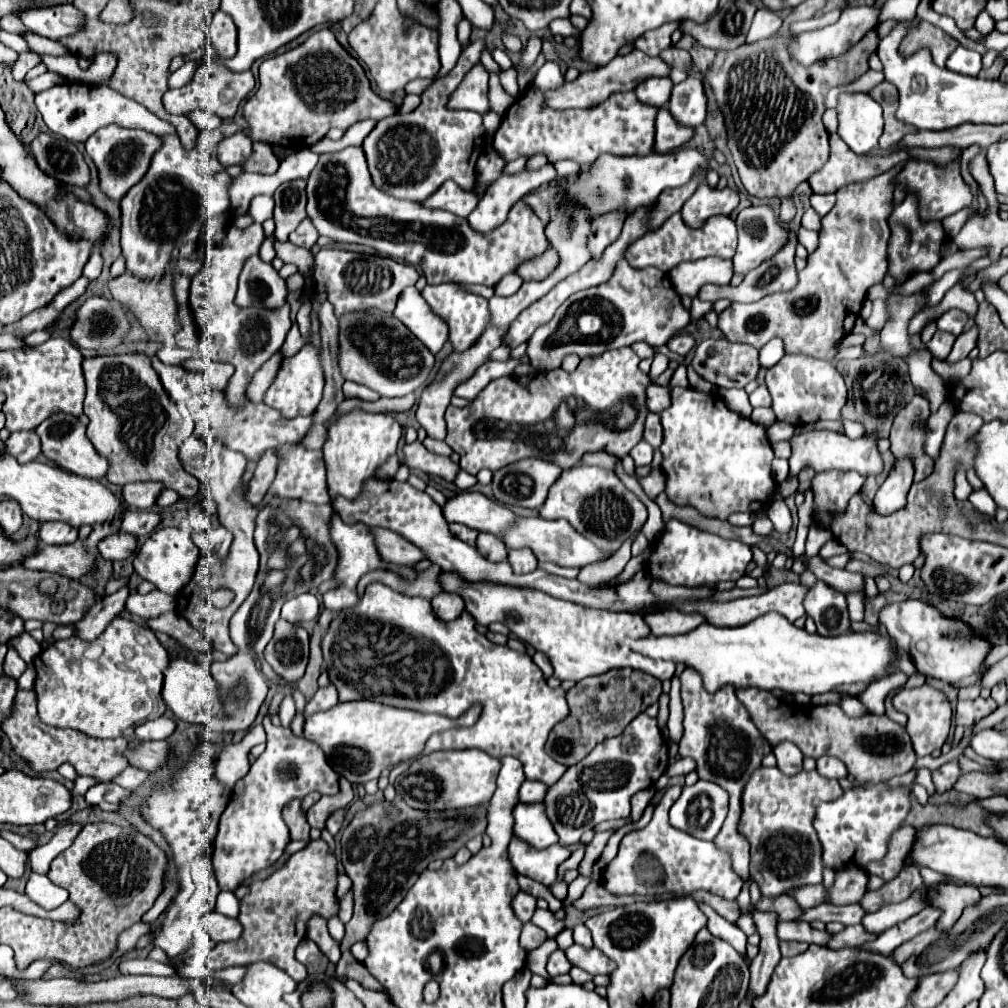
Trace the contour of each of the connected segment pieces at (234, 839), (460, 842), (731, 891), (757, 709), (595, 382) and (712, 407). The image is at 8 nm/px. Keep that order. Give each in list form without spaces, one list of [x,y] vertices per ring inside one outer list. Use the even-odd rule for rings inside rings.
[[[263,719],[267,731],[265,751],[251,763],[249,773],[235,783],[227,809],[219,821],[219,833],[213,853],[213,869],[223,891],[235,891],[245,879],[257,871],[271,867],[285,851],[289,831],[281,819],[281,811],[293,799],[319,791],[321,795],[339,793],[339,775],[331,769],[321,749],[303,737],[295,737],[291,729],[277,727]]]
[[[395,799],[391,803],[379,803],[359,811],[353,821],[345,827],[341,837],[341,863],[345,873],[353,881],[355,895],[355,913],[353,919],[345,925],[347,933],[341,941],[341,959],[337,963],[337,977],[355,979],[363,987],[373,991],[383,991],[377,979],[351,955],[351,945],[365,941],[367,931],[375,919],[389,915],[411,889],[419,871],[427,867],[433,859],[453,857],[465,843],[477,835],[483,835],[487,827],[487,809],[485,805],[451,809],[451,811],[417,811]],[[395,805],[399,809],[397,817],[387,815],[387,807]]]
[[[669,787],[657,803],[653,819],[639,831],[627,833],[619,843],[617,857],[605,867],[601,885],[611,895],[691,895],[695,891],[709,891],[723,899],[737,899],[743,881],[731,871],[725,851],[719,851],[713,841],[701,841],[687,835],[669,823],[669,809],[681,795],[681,787]]]
[[[749,687],[743,691],[735,691],[739,701],[751,715],[751,721],[757,725],[761,735],[771,743],[771,747],[781,741],[795,743],[805,757],[819,759],[823,755],[837,757],[845,763],[849,775],[855,777],[857,783],[881,783],[891,777],[907,773],[915,763],[915,751],[911,747],[911,739],[905,727],[897,725],[889,717],[877,717],[867,713],[859,719],[841,717],[835,705],[825,705],[823,709],[779,709],[781,701],[771,691],[759,691],[757,687]]]
[[[623,347],[581,359],[579,367],[571,373],[563,369],[537,373],[529,385],[521,385],[513,377],[495,379],[467,407],[447,407],[445,443],[461,455],[461,469],[471,475],[477,475],[481,469],[497,471],[527,457],[547,459],[561,469],[575,467],[585,453],[593,451],[607,451],[615,457],[625,457],[641,441],[643,423],[649,413],[645,405],[645,389],[651,379],[637,367],[639,361],[641,359],[631,351],[631,347]],[[623,399],[629,399],[637,409],[637,419],[631,427],[611,431],[601,421],[585,421],[571,427],[571,417],[575,419],[575,407],[579,401],[583,401],[591,411],[605,413],[611,411],[611,407],[621,405]]]
[[[673,387],[673,403],[661,413],[663,425],[663,443],[659,447],[663,461],[661,469],[665,473],[665,495],[675,505],[689,505],[709,519],[727,519],[731,513],[745,511],[757,513],[771,505],[771,493],[775,489],[775,479],[771,475],[773,449],[767,439],[767,433],[761,425],[753,423],[747,417],[741,417],[727,409],[721,397],[713,393],[703,393],[693,387]]]

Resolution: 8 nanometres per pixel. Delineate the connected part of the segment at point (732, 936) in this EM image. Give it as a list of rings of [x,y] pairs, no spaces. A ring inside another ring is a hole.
[[[699,903],[699,909],[707,915],[709,923],[707,923],[707,929],[711,931],[711,935],[715,935],[717,939],[723,939],[727,941],[731,947],[735,947],[739,953],[745,955],[745,945],[747,945],[747,935],[733,923],[725,921],[721,915],[717,915],[709,905],[705,903]]]

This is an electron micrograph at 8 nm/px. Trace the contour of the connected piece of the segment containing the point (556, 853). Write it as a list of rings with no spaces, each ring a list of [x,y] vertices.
[[[517,837],[509,843],[509,857],[517,873],[543,885],[553,885],[557,881],[557,869],[569,855],[571,851],[559,843],[549,849],[535,849]]]

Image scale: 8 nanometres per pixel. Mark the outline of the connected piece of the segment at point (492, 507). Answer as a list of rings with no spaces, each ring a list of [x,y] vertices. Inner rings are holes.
[[[461,491],[459,495],[447,499],[441,511],[447,523],[461,523],[477,531],[493,533],[497,537],[501,537],[515,519],[507,506],[495,503],[475,491]]]

